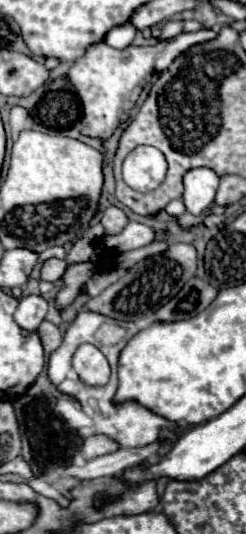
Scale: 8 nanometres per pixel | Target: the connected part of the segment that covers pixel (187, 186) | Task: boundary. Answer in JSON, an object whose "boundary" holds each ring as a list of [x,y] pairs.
{"boundary":[[[192,168],[184,176],[184,206],[190,214],[202,214],[208,206],[212,206],[220,178],[210,168]]]}

